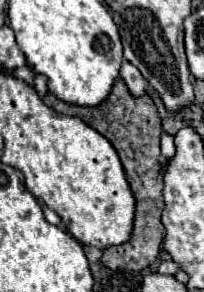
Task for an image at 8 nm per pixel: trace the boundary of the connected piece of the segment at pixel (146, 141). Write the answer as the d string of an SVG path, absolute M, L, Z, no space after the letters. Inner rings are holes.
M118 80L110 92L110 96L94 106L94 108L82 108L82 106L72 106L66 104L62 100L58 100L54 94L46 94L44 102L54 108L60 114L68 114L68 116L78 116L80 120L84 120L88 126L92 126L94 130L98 130L104 138L110 140L110 144L114 146L114 150L118 152L124 172L126 172L126 180L130 184L130 190L136 198L136 216L134 216L134 230L132 230L132 240L124 246L110 246L104 250L100 262L110 268L110 270L144 270L148 268L160 252L160 244L164 238L164 226L160 222L160 214L164 208L164 198L162 198L162 178L158 174L160 170L160 114L152 102L152 98L140 96L134 98L126 84L122 80Z

